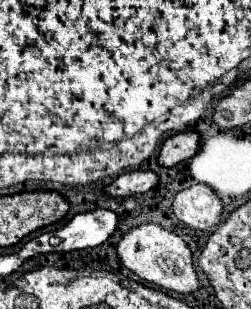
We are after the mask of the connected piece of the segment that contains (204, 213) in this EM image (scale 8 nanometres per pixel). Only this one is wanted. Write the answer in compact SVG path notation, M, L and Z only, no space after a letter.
M194 184L176 194L172 210L174 216L190 228L206 230L220 222L222 202L218 196L214 196L212 188L206 188L204 184Z

